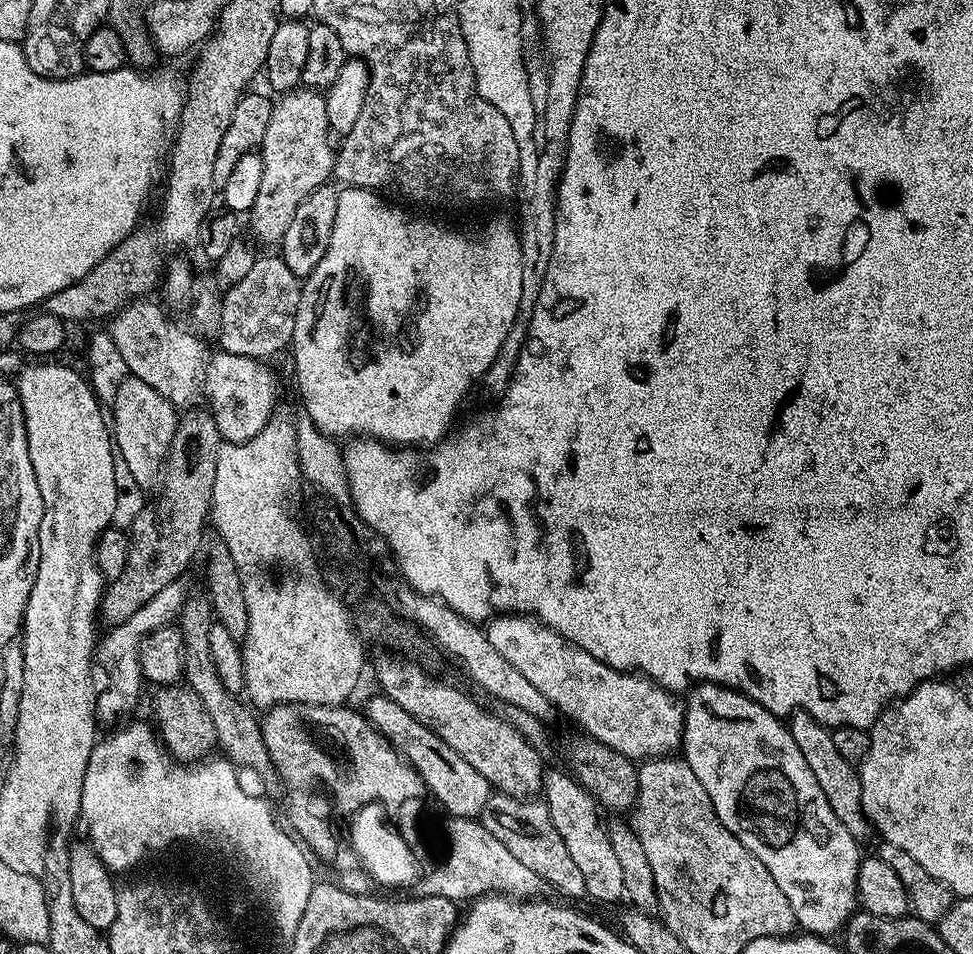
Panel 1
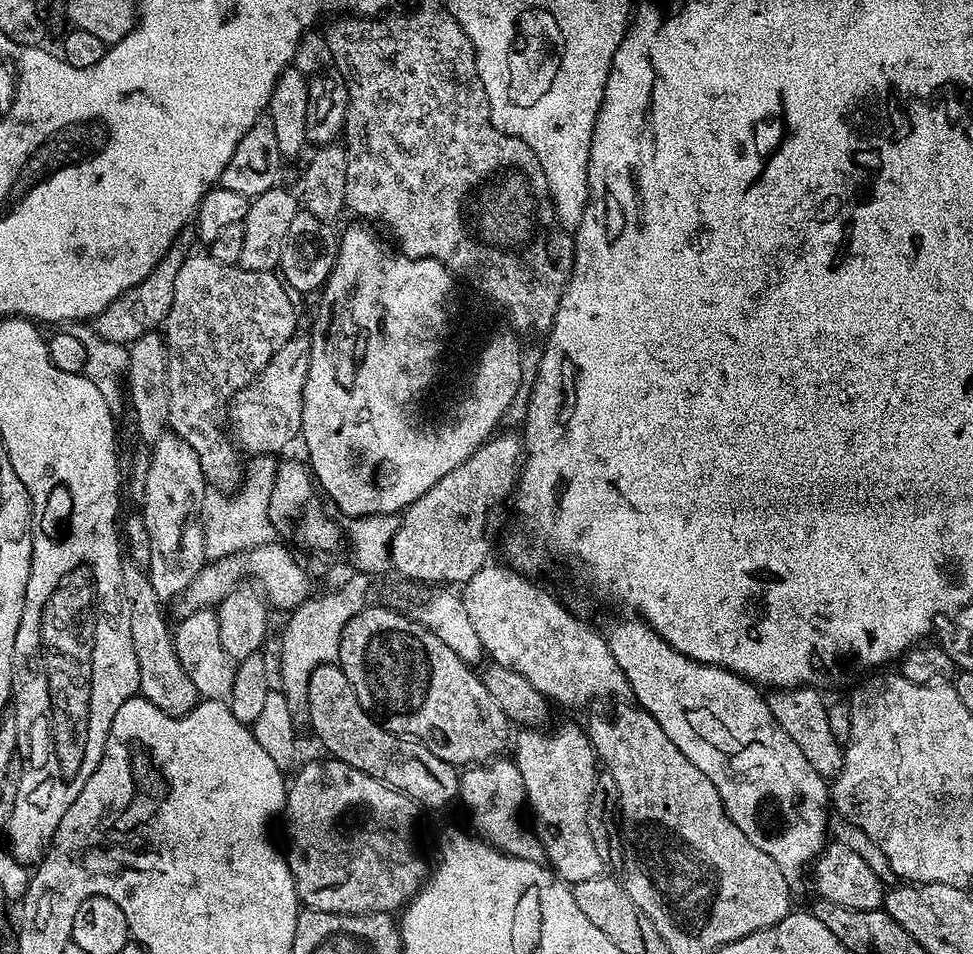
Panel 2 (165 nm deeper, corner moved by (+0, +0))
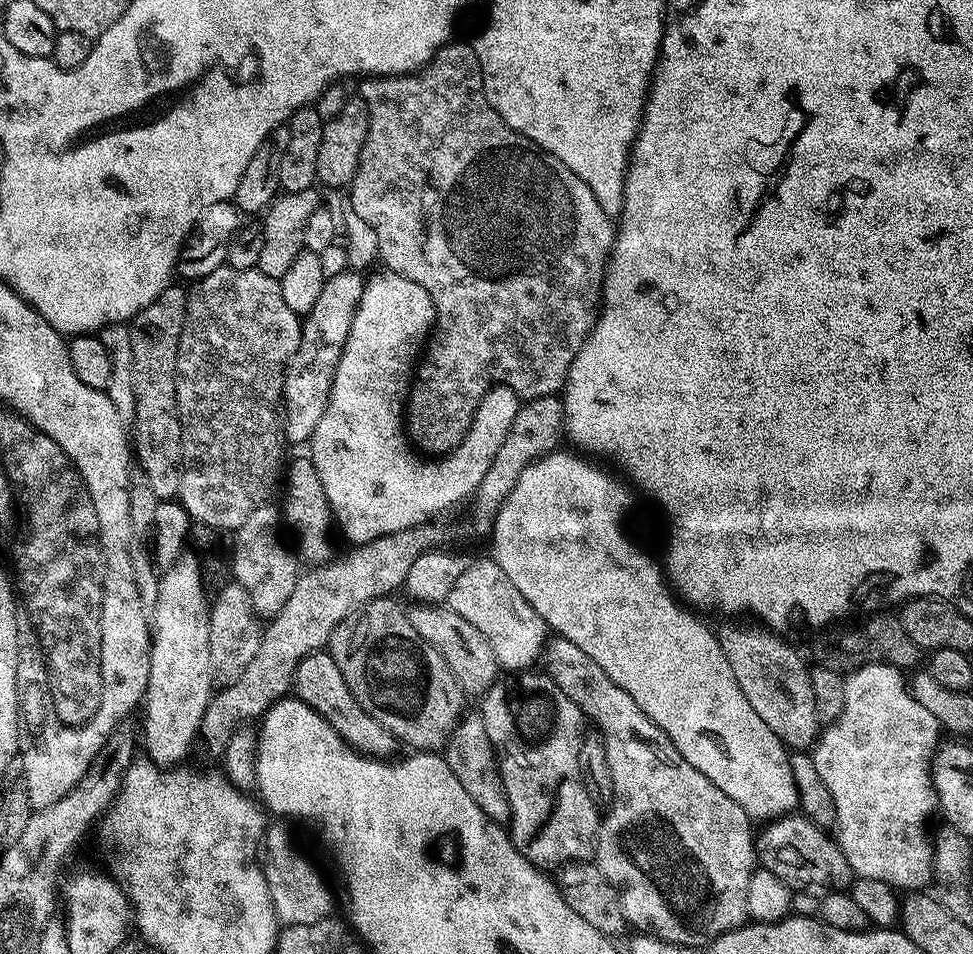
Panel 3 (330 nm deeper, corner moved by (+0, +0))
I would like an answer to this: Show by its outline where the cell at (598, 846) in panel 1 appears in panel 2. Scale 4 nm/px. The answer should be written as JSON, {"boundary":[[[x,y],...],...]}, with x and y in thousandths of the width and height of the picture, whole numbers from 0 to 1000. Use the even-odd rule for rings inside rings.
{"boundary":[[[576,759],[568,767],[555,766],[559,765],[544,762],[528,776],[528,796],[541,824],[542,846],[549,861],[549,871],[559,888],[562,909],[575,921],[585,929],[604,925],[622,913],[621,901],[613,890],[613,881],[604,865],[604,854],[610,851],[615,794],[597,760],[595,763],[592,759]]]}

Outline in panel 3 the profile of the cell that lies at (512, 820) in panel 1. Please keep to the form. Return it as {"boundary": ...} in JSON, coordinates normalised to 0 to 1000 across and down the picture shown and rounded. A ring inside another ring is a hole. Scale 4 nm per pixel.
{"boundary":[[[492,745],[483,746],[474,749],[473,754],[469,756],[469,763],[460,773],[460,779],[455,785],[454,791],[460,798],[462,807],[467,807],[467,816],[471,816],[471,820],[475,820],[479,832],[483,832],[483,836],[487,836],[491,849],[495,849],[495,853],[499,853],[499,857],[518,866],[525,861],[526,854],[524,853],[524,839],[520,836],[520,828],[516,824],[514,804],[510,802],[510,788],[499,769],[499,761]]]}

